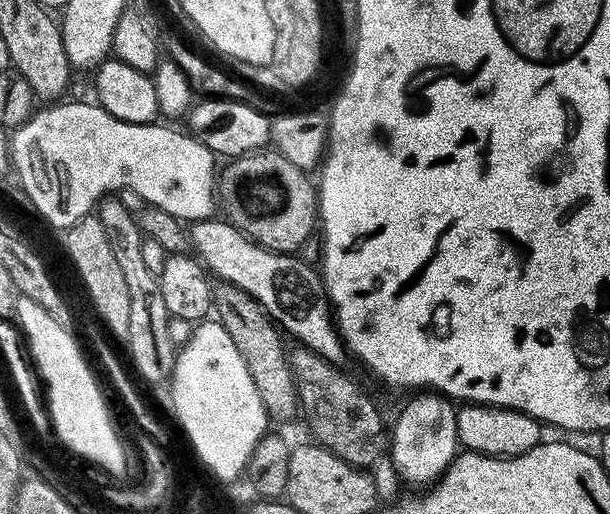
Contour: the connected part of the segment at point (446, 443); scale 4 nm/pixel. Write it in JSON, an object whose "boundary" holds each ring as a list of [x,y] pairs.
{"boundary":[[[416,393],[412,400],[400,411],[396,424],[390,427],[390,456],[405,484],[424,483],[431,485],[444,474],[458,454],[456,438],[456,412],[453,400],[439,393]]]}

